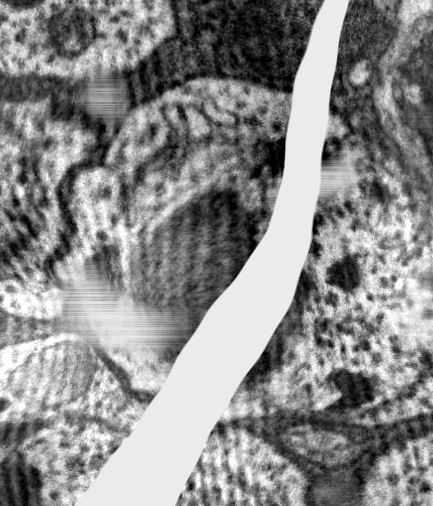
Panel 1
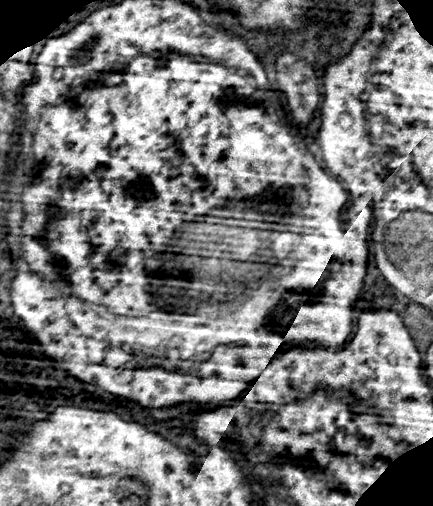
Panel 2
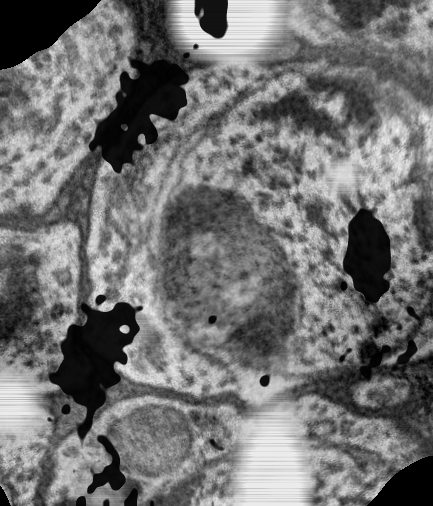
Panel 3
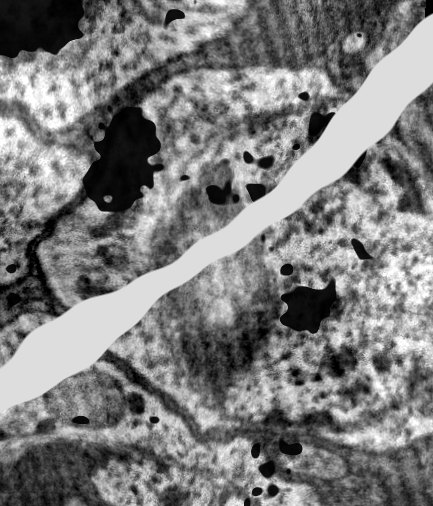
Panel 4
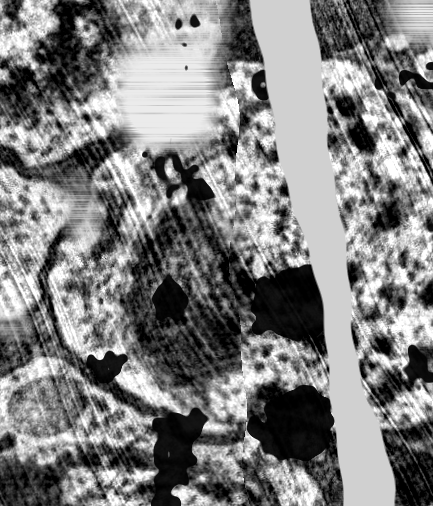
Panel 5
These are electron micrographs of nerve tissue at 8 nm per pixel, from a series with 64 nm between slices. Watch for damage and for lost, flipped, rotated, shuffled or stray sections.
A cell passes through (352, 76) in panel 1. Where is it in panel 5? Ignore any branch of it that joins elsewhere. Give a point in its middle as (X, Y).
(396, 43)

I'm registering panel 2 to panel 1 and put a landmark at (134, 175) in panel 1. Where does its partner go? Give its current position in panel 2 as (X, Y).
(181, 364)

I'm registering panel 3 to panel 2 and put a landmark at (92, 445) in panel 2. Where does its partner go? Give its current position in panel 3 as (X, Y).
(88, 95)

